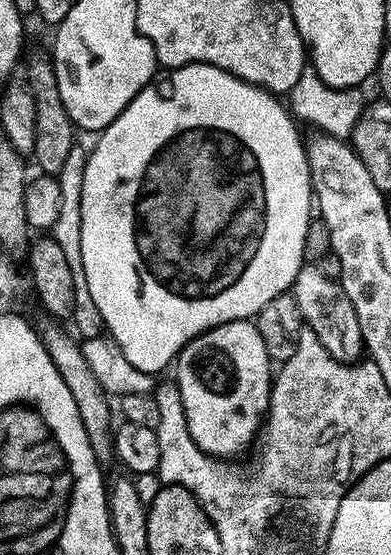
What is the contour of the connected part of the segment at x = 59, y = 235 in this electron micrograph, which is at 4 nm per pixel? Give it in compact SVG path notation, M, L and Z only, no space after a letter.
M75 145L68 154L62 171L56 175L60 185L61 206L56 223L52 228L52 237L56 241L56 245L60 245L65 259L68 260L68 266L72 269L72 281L76 281L76 309L74 310L72 326L79 331L74 330L83 340L96 338L106 331L106 323L100 317L100 309L96 309L96 301L92 301L92 292L88 290L88 277L84 273L84 261L80 253L80 225L82 224L80 201L82 200L87 154L87 148L84 149L81 145Z

